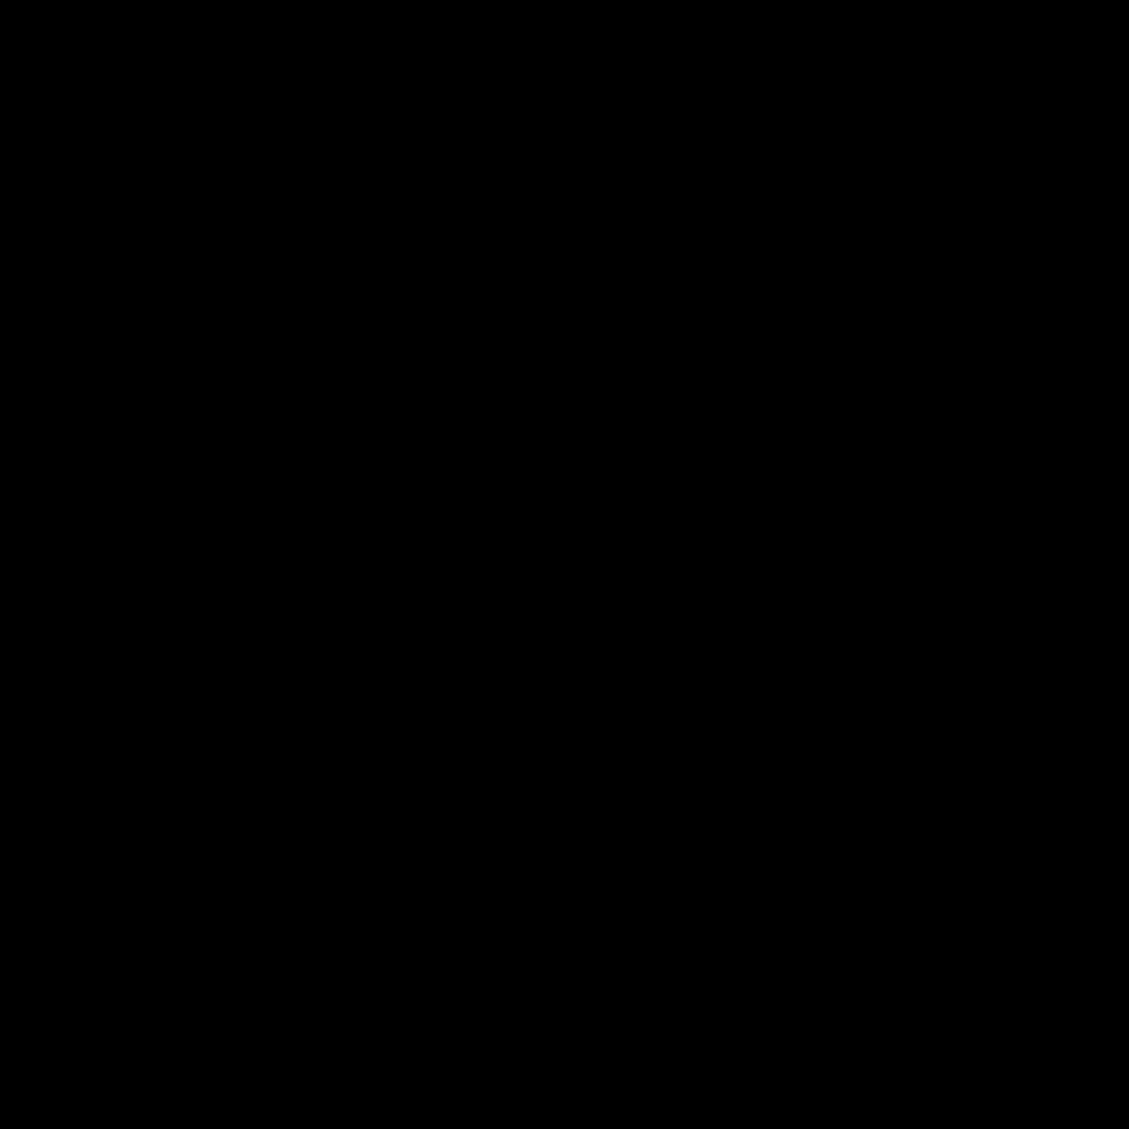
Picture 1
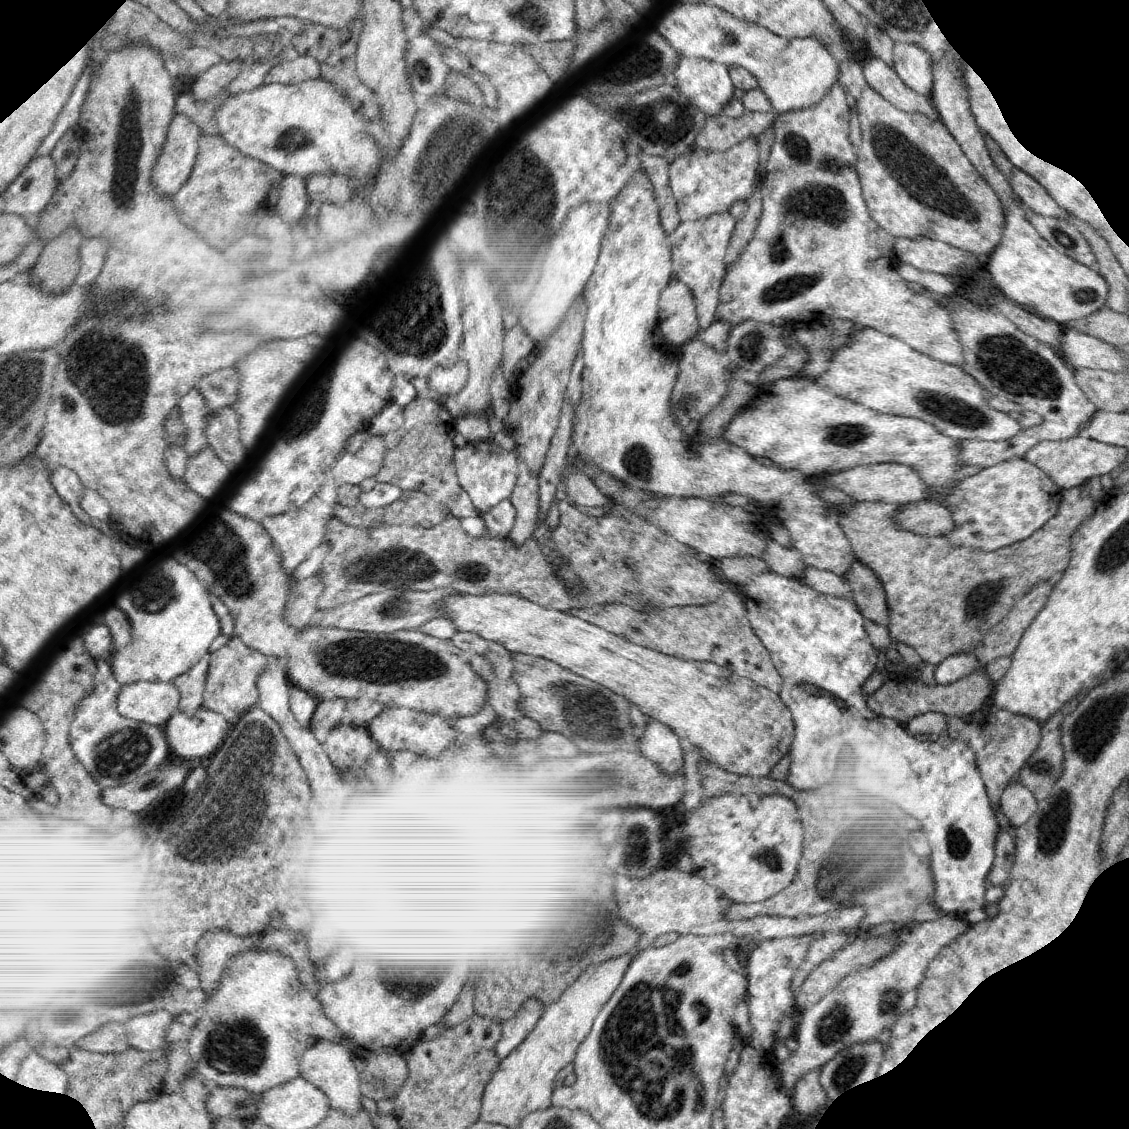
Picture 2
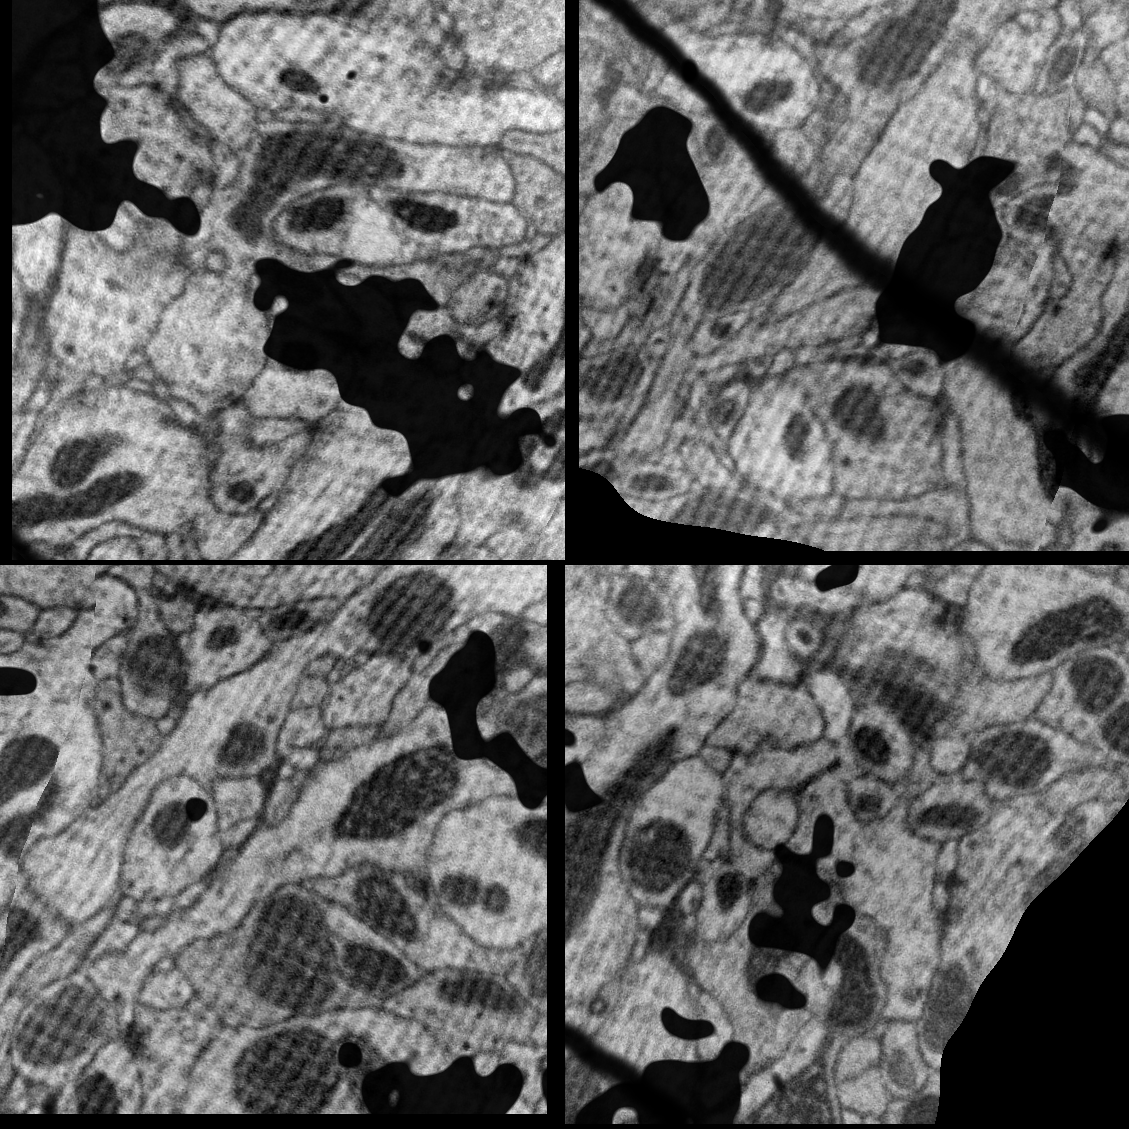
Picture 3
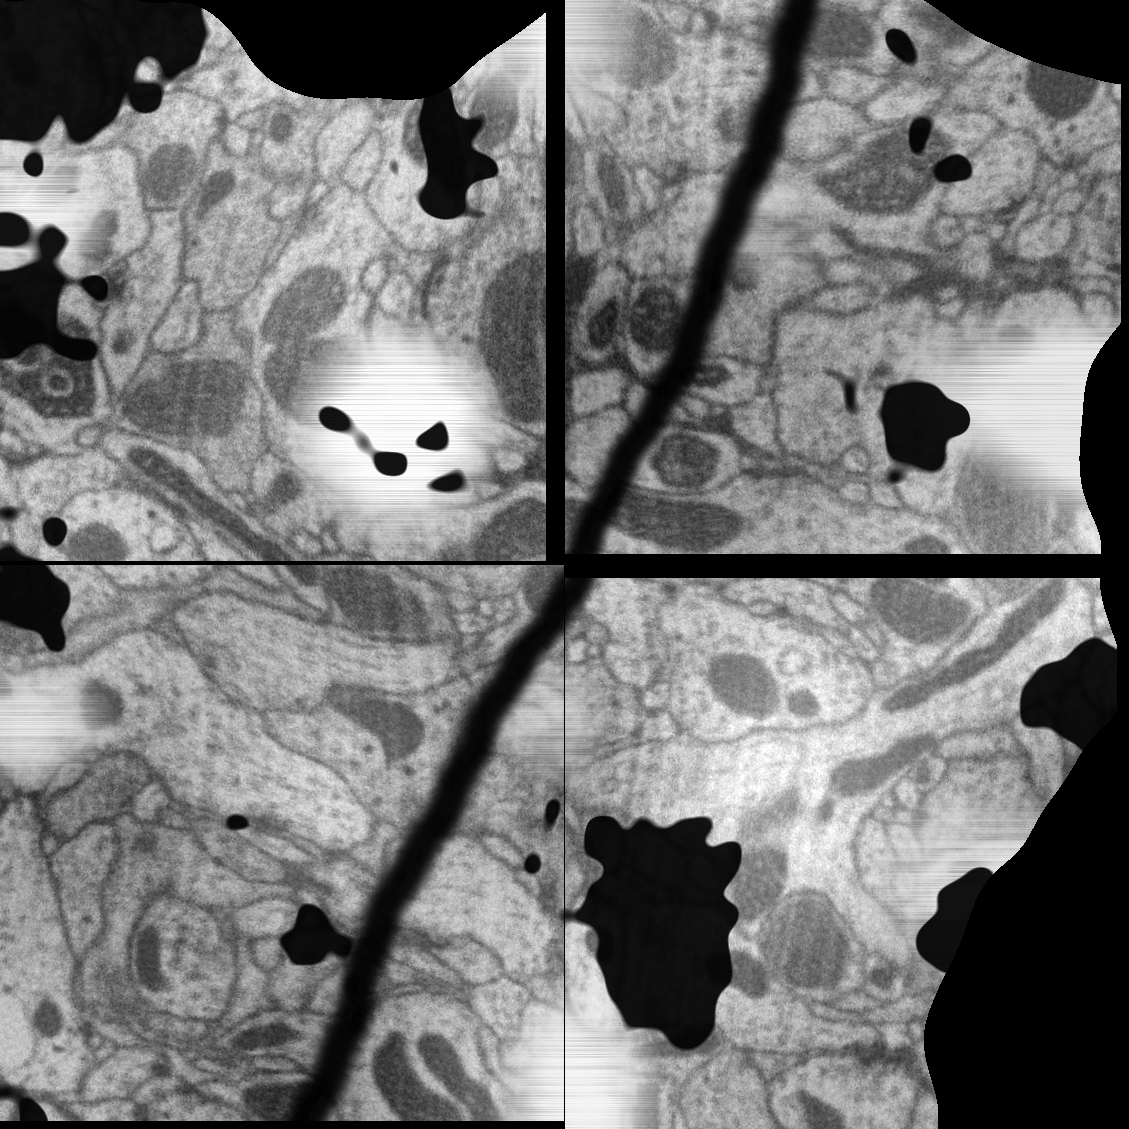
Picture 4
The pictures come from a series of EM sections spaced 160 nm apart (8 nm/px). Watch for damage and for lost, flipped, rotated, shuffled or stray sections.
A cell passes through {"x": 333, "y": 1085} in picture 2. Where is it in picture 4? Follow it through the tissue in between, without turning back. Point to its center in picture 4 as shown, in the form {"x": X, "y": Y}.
{"x": 362, "y": 165}

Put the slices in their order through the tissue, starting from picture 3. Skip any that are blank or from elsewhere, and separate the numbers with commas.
3, 4, 2

